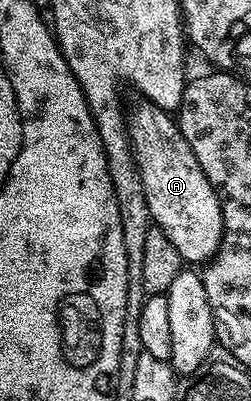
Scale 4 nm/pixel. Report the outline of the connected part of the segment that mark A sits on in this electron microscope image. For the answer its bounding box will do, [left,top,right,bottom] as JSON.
[128,102,222,266]

